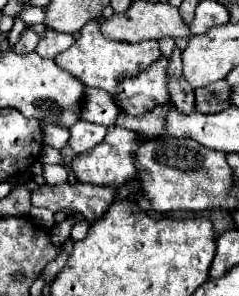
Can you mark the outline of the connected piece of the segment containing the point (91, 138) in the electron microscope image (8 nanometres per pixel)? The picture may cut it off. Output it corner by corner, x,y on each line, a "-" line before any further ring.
79,121
79,123
75,123
75,127
71,127
69,147
71,147
75,153
89,151
91,147
95,147
95,145
105,137
105,133
107,133
107,127
103,127
103,125

